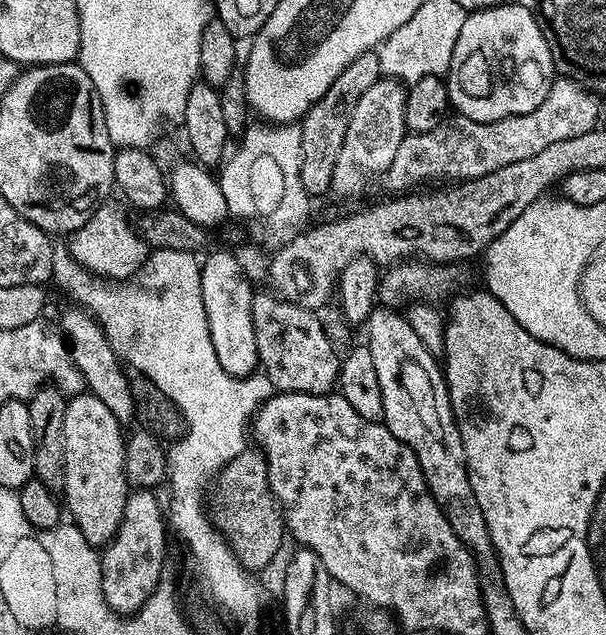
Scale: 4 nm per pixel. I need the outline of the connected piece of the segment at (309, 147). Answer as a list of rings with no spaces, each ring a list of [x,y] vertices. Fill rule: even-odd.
[[[377,50],[366,51],[307,109],[300,120],[302,129],[302,160],[300,161],[300,181],[304,181],[307,195],[326,195],[332,185],[332,169],[336,169],[336,157],[340,157],[340,145],[344,145],[344,135],[352,118],[357,101],[378,79],[383,78],[382,66]]]

